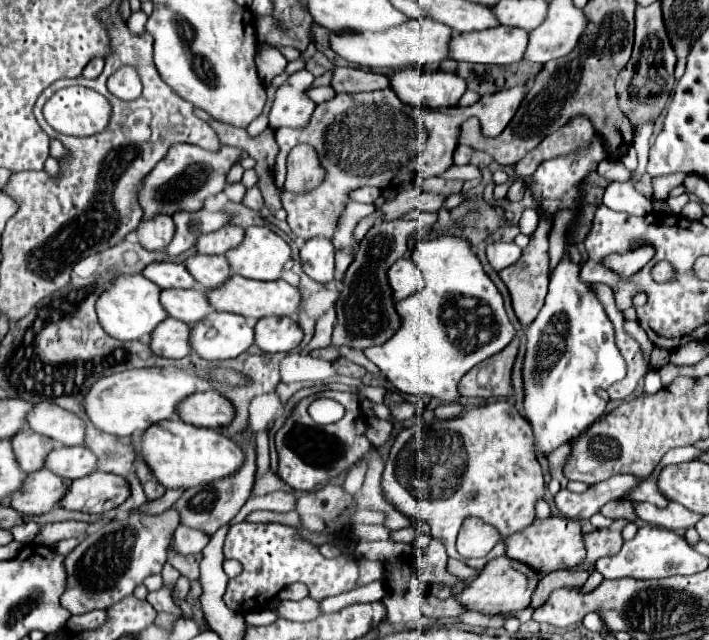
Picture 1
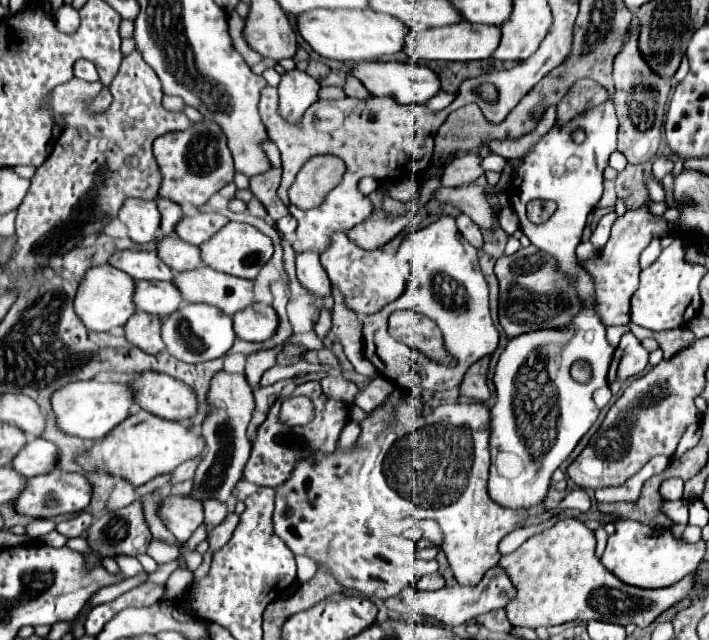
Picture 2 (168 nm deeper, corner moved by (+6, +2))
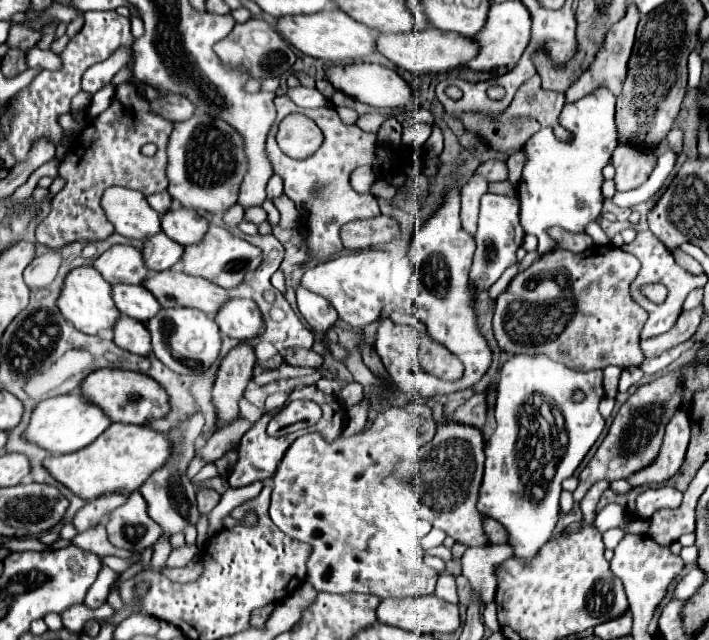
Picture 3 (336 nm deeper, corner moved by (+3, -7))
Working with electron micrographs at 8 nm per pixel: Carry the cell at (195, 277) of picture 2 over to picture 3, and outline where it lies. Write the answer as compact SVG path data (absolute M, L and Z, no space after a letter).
M182 270L150 274L144 286L164 308L196 308L210 316L214 316L232 298L226 288Z

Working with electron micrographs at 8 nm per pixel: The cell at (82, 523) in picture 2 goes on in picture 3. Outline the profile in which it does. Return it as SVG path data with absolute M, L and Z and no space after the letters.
M106 494L106 496L100 496L96 500L90 500L72 520L74 528L80 532L86 532L90 528L94 528L96 524L102 522L102 518L106 514L110 514L114 508L122 506L126 502L126 496L124 494Z

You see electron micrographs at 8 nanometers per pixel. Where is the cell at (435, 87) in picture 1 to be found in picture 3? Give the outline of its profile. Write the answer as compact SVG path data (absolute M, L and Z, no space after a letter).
M360 62L360 64L348 64L344 68L332 66L328 70L328 78L336 90L376 108L406 108L416 96L416 90L402 76L398 76L394 70L384 68L380 64Z

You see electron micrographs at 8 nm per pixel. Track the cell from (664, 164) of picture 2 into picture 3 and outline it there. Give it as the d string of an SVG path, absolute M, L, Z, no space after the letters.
M674 128L674 130L666 136L666 142L668 142L670 150L672 150L676 156L680 156L680 152L682 152L682 130Z

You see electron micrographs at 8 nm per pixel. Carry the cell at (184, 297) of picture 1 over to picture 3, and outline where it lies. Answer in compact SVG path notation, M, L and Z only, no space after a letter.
M146 280L141 285L112 285L112 296L114 302L118 306L118 310L130 318L136 318L140 322L148 322L150 318L154 318L154 314L158 314L158 310L162 308L160 302L144 288Z

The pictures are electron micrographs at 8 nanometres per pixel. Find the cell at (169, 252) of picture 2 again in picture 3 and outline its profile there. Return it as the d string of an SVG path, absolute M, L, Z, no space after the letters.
M160 232L158 236L146 240L142 254L150 272L164 272L174 268L182 260L184 246L180 246L178 242L170 240L164 232Z

